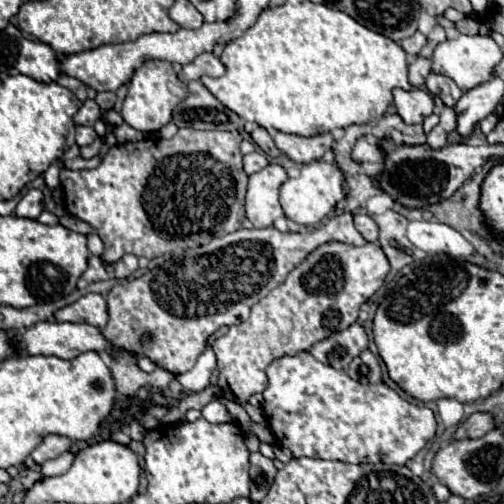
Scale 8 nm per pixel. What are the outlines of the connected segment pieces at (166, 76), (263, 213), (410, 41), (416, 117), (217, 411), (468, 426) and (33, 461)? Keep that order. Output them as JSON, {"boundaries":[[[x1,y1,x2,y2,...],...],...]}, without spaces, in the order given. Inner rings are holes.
{"boundaries":[[[151,60,151,62,145,62,145,66,141,66,135,72,135,76,129,84,129,94,127,94,127,98,123,102,123,110,121,110,121,116,129,126,133,126,141,132,157,132,167,122,171,122,173,108,187,94,187,86,177,80,179,68,181,68,179,64,169,64,165,60],[177,90,185,90,185,94,177,94]],[[267,164,263,170,249,176,245,210,255,228,267,228,275,218,283,216,279,204,279,188,287,172,279,164]],[[417,32,417,34,413,34,413,38,405,38,405,40,401,40,399,46,401,46,407,54,417,56,419,50,425,46,425,42,427,42,427,38,425,38,421,32]],[[397,88,393,90,393,96,397,114,405,124,423,124,423,120,433,112,433,98,423,88,413,88,409,92]],[[217,400,209,402,209,404,201,410,201,414,203,414,203,418,205,418,207,422,211,422,211,424,223,424,223,422,231,422,231,420,233,420,231,414,227,412,227,408,225,408,221,402,217,402]],[[477,412,477,414,471,414,465,422,459,424,459,428,455,432,455,440,481,438,489,430,493,430,493,416,485,414,485,412]],[[47,436,47,438,33,450,33,454,29,454,25,466,37,468,37,466,41,466,45,460,49,460,49,458,57,458,59,454,67,452,69,446,71,446,71,440,69,440,69,438]]]}

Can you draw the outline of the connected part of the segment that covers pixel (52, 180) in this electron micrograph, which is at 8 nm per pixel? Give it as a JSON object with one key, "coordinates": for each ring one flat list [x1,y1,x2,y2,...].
{"coordinates":[[55,161,43,174,45,184,51,189,58,188,60,186,59,172,65,164,61,161]]}

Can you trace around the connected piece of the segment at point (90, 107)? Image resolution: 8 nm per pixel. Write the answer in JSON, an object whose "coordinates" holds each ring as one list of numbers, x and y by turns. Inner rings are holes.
{"coordinates":[[87,100,87,102,79,108,79,112,73,116,73,122,75,122,75,124,83,124,83,126,93,126,93,124,99,120,99,114,101,114,101,110,99,110,97,102]]}

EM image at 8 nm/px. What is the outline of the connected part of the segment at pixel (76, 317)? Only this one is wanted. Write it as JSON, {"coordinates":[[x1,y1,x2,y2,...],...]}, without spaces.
{"coordinates":[[85,294,77,302,55,312,57,322,87,322,95,328,105,328,107,324,107,302,101,294]]}

